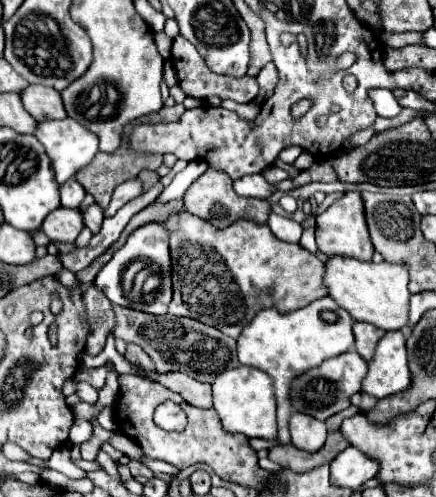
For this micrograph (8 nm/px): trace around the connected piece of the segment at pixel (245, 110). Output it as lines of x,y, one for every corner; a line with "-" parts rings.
222,101
222,107
238,113
242,119
254,119
260,113
260,105
256,101
252,103
234,103
234,101

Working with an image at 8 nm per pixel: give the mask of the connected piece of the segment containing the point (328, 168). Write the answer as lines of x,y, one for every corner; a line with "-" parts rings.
328,161
314,163
310,169
304,169
294,179
296,185
308,185
308,183
314,183
314,181
320,181
320,183
332,183
332,181
336,181
336,171
332,169
332,165

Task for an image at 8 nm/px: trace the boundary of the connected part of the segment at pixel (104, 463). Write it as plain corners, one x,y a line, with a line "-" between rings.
100,451
96,460
109,475
112,475
115,479
120,479
120,481
122,481
117,471
116,462
113,461
106,452

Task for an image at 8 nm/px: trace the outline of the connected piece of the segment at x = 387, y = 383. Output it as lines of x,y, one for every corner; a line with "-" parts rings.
388,331
378,343
374,359
368,363
362,391
382,399
406,391
410,385
412,373
406,359
406,337
402,331

